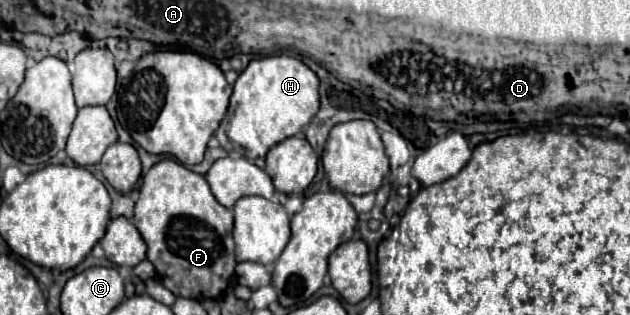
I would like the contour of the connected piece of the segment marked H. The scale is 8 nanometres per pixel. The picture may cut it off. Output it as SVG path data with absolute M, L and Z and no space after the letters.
M272 55L272 57L264 57L264 59L252 59L250 65L238 75L238 79L234 83L234 93L232 93L230 103L236 105L236 109L232 115L228 115L224 119L224 123L216 135L220 135L220 141L228 151L242 147L244 155L252 161L256 157L266 157L270 147L300 133L302 127L308 125L310 119L316 115L316 111L320 107L319 85L320 81L316 77L316 73L310 67L306 67L300 59L294 59L288 55Z

